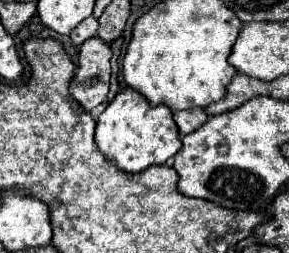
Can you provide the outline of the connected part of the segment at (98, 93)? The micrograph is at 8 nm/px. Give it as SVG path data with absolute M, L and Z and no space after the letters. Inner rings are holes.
M98 37L88 39L80 47L76 73L70 81L70 95L86 111L92 111L108 97L110 57L112 57L110 45Z

